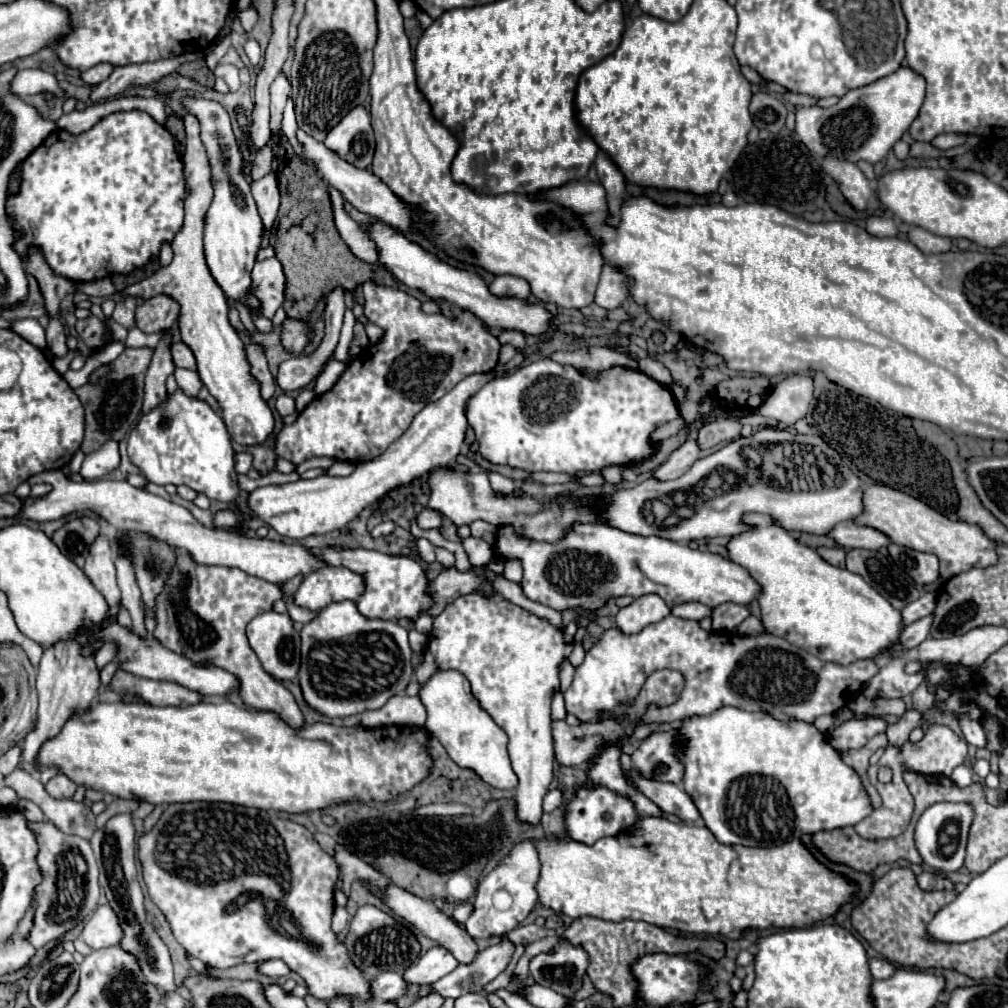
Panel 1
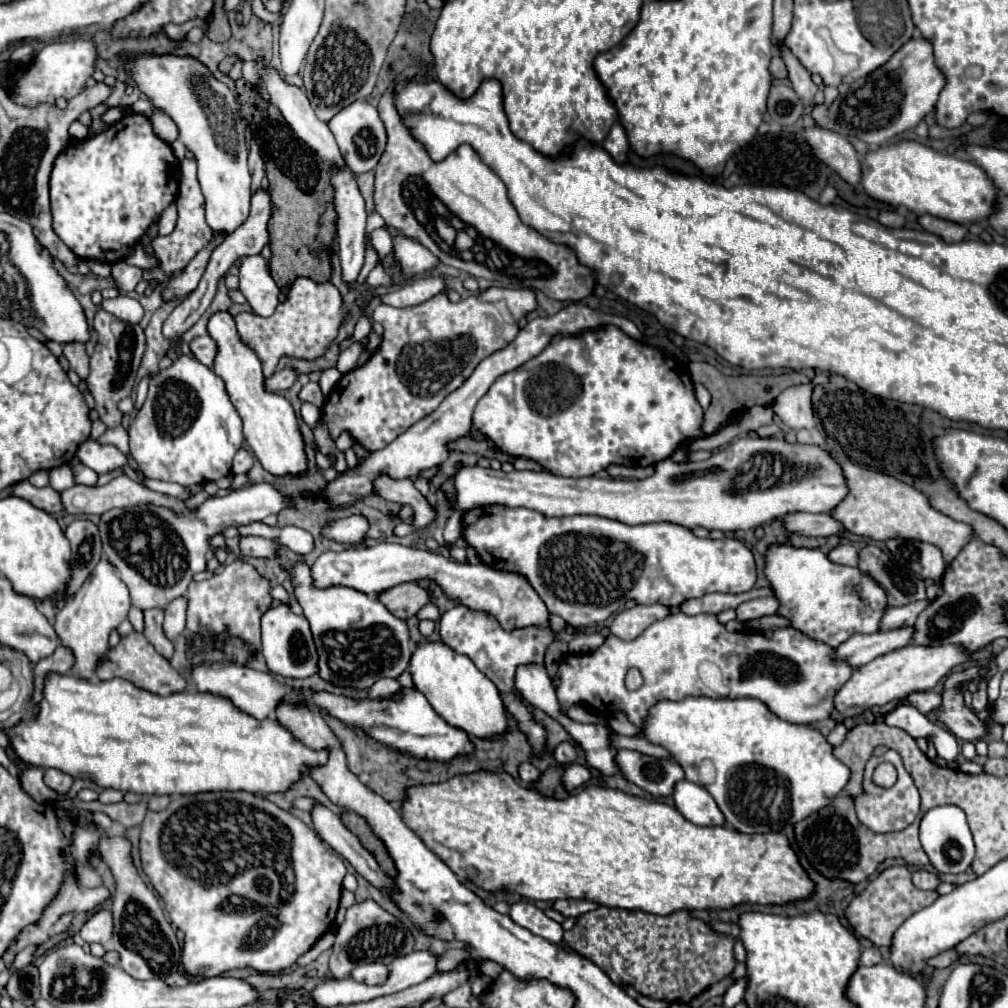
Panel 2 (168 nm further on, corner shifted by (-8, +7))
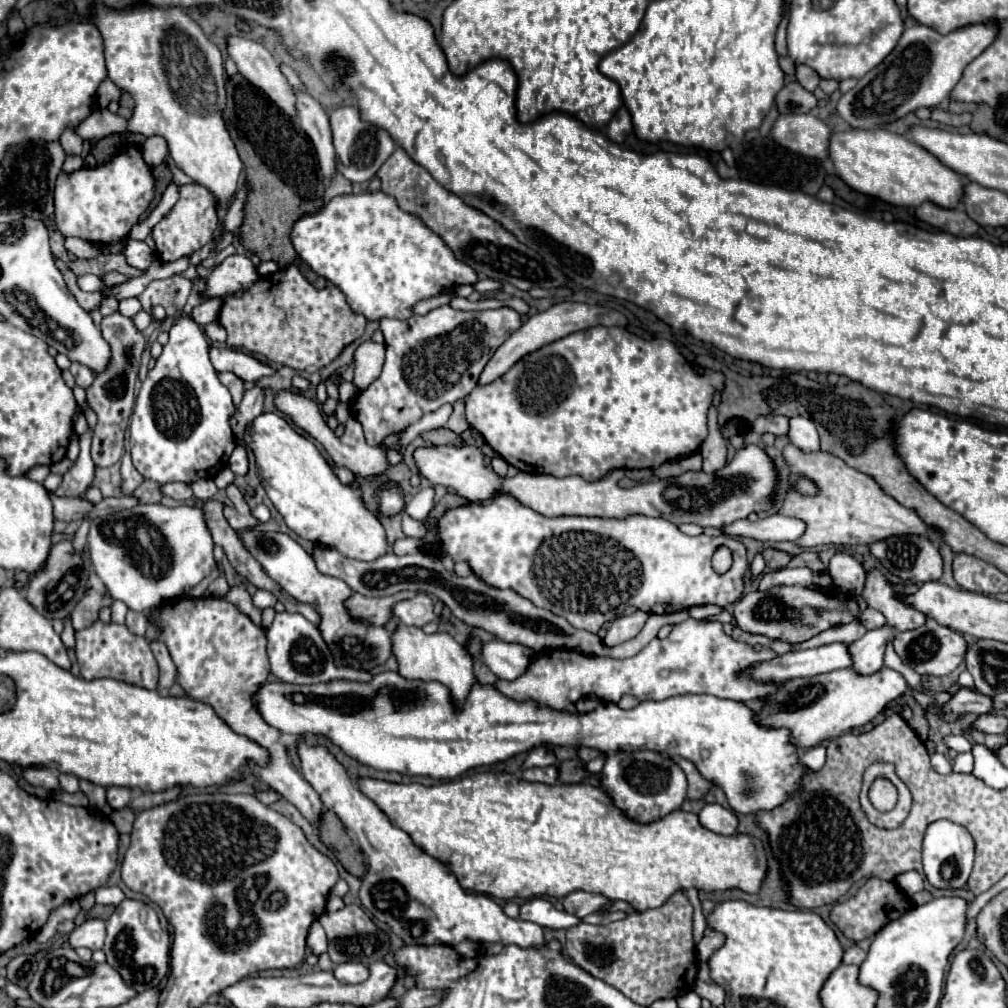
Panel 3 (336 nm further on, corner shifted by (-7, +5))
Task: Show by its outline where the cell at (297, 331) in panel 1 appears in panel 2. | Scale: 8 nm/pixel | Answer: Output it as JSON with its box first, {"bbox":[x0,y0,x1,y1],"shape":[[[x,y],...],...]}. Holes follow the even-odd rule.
{"bbox":[234,277,346,377],"shape":[[[296,277],[294,283],[290,285],[288,289],[288,299],[278,303],[274,315],[270,317],[260,317],[256,313],[238,313],[234,315],[234,321],[236,321],[236,329],[238,329],[238,337],[244,345],[248,345],[260,359],[262,363],[262,369],[264,369],[264,377],[270,377],[278,365],[278,361],[284,357],[284,355],[292,355],[294,359],[306,359],[306,361],[314,361],[318,357],[322,357],[326,353],[326,349],[330,347],[330,343],[336,339],[338,335],[338,329],[342,325],[346,317],[346,307],[344,307],[344,301],[342,301],[342,295],[340,291],[330,283],[316,283],[308,277]]]}

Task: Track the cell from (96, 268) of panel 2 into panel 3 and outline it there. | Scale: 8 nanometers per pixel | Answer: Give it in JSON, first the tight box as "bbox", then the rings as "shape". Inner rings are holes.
{"bbox":[65,237,101,259],"shape":[[[77,237],[65,239],[65,249],[71,255],[75,255],[77,259],[95,259],[97,255],[101,255],[101,249],[99,247],[93,247],[91,243],[87,243],[83,239],[77,239]]]}

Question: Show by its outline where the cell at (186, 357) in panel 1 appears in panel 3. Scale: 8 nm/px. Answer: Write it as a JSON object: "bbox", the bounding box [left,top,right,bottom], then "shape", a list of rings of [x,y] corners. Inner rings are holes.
{"bbox":[209,345,273,383],"shape":[[[211,345],[209,349],[209,359],[215,367],[217,373],[221,371],[231,371],[237,377],[241,377],[243,381],[255,383],[257,379],[265,377],[265,375],[273,375],[273,369],[263,365],[261,361],[253,359],[251,355],[245,355],[243,351],[231,349],[231,347],[219,347],[219,345]]]}

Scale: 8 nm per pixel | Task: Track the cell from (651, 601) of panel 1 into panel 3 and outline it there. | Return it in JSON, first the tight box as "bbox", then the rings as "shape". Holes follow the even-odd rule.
{"bbox":[605,611,649,647],"shape":[[[635,611],[631,615],[625,615],[625,617],[617,617],[611,627],[607,629],[607,635],[605,635],[605,645],[609,647],[615,647],[615,645],[621,645],[629,639],[633,639],[645,625],[645,621],[649,619],[649,613],[645,611]]]}

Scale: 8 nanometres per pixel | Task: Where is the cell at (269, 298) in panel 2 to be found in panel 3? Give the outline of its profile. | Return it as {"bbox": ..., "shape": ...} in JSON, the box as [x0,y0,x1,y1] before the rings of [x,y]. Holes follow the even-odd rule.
{"bbox":[207,255,259,297],"shape":[[[231,255],[207,277],[207,295],[225,297],[229,293],[241,293],[257,283],[259,275],[255,265],[245,255]]]}

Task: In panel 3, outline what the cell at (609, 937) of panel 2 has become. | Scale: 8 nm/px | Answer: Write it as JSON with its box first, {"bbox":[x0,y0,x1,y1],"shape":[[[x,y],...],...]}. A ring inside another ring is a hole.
{"bbox":[565,893,697,1007],"shape":[[[677,893],[659,909],[643,913],[631,909],[625,919],[609,925],[579,923],[569,927],[565,951],[581,969],[613,985],[637,1005],[649,1007],[657,999],[681,997],[693,991],[697,955],[691,925],[693,905],[685,893]]]}

